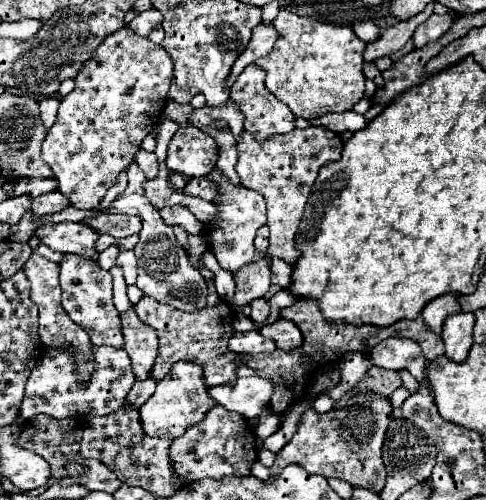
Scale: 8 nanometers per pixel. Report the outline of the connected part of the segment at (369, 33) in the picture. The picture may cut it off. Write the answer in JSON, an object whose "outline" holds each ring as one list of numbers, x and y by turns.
{"outline":[[371,21,355,23,355,25,353,25,353,31,355,31,355,35,357,35,361,41,365,41,365,43,375,41,375,39,379,37,379,29,377,29,377,27,375,27]]}

